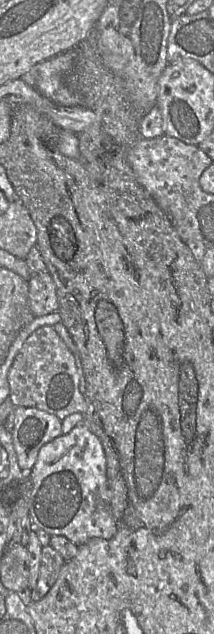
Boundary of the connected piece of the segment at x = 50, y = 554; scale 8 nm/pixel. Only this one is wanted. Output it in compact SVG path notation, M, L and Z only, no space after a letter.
M51 545L42 547L40 573L35 588L29 590L29 599L39 601L55 584L65 563L62 555Z

